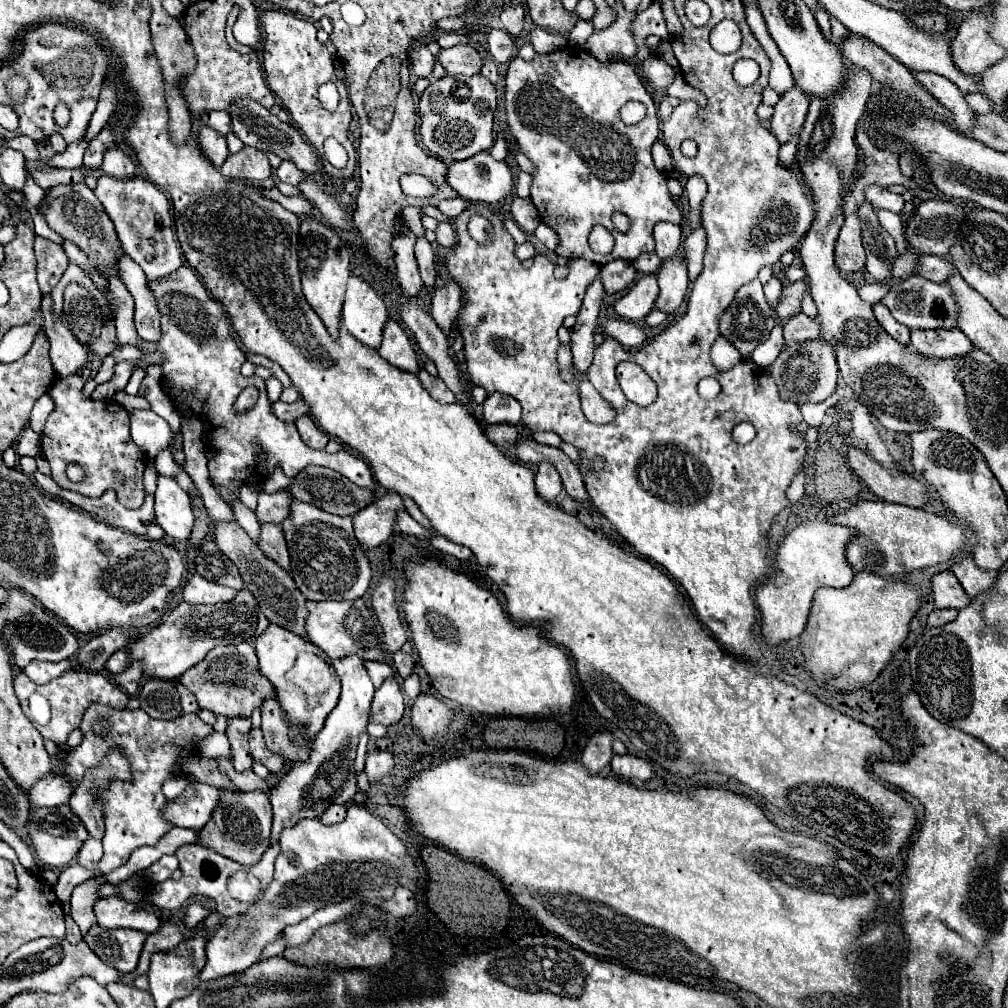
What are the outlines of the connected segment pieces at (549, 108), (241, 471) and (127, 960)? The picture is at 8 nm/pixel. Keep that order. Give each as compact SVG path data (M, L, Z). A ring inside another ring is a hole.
M568 46L568 48L562 48L562 50L556 50L552 54L536 54L532 60L522 60L522 58L514 58L510 62L510 68L508 68L508 74L506 74L506 122L508 122L508 128L510 128L510 134L516 138L520 150L532 160L534 164L534 174L532 174L532 188L530 188L530 196L532 196L532 202L534 206L538 208L540 216L564 216L564 218L542 218L544 224L548 224L550 228L554 228L560 236L560 246L556 248L556 254L558 256L564 256L564 258L570 258L570 256L578 256L578 258L586 258L586 260L592 260L594 264L598 266L604 266L606 262L610 260L616 260L616 258L624 258L624 260L634 260L636 256L640 256L642 252L652 252L654 250L654 238L652 238L652 228L656 222L660 220L668 220L668 222L674 222L674 224L680 224L682 220L682 212L680 208L676 206L676 202L670 198L670 192L668 192L668 186L666 186L666 178L664 174L654 166L654 160L652 160L652 144L658 140L658 116L656 116L656 106L650 98L650 94L646 92L646 88L642 86L640 78L636 76L634 68L626 62L598 62L592 54L588 54L584 48L576 48L576 46ZM628 100L638 100L642 102L648 112L644 116L642 122L634 124L634 126L626 126L622 120L620 120L620 108L628 102ZM612 212L624 212L628 214L628 218L632 220L632 226L626 234L618 232L612 222L610 222L610 216ZM594 224L602 224L612 236L614 236L614 248L610 254L596 254L592 252L592 248L588 246L588 234L590 230L594 228Z
M180 266L176 272L160 280L152 280L148 286L162 314L162 340L158 344L138 340L138 348L144 354L160 352L164 356L164 362L160 364L164 382L162 388L170 394L182 416L198 416L204 422L204 438L212 450L212 458L208 458L208 472L222 500L230 504L238 498L244 480L256 478L258 474L266 478L276 466L280 466L288 478L294 478L312 464L326 466L346 476L350 482L374 490L376 484L364 460L348 454L346 450L336 454L312 450L302 442L294 424L286 424L276 418L264 380L258 376L244 378L240 374L240 366L246 362L246 352L234 338L222 304L206 292L198 274L190 266ZM246 386L256 386L260 390L260 398L248 414L236 416L232 412L232 404Z
M92 926L84 936L86 944L104 964L128 974L136 968L146 934L136 930L106 930Z

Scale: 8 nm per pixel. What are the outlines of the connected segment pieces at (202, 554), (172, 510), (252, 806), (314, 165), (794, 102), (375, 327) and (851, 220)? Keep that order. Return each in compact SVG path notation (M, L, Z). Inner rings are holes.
M204 538L204 544L200 544L196 552L196 572L220 586L230 586L234 590L244 588L244 580L236 564L232 564L232 560L228 560L224 552L216 548L216 542L212 538Z
M158 476L156 488L156 520L158 526L174 540L186 540L192 532L194 512L190 496L168 476Z
M222 790L222 798L212 814L212 820L200 830L200 842L244 866L254 866L270 846L270 828L272 808L270 798L264 792L256 790L246 794Z
M236 100L230 106L230 116L232 116L232 130L234 134L246 144L246 146L254 146L258 150L272 150L278 158L282 160L292 160L304 174L316 174L318 166L320 166L320 158L316 154L316 150L312 148L312 144L308 144L304 140L304 136L300 134L300 130L292 124L284 124L280 122L274 114L270 114L266 108L262 108L258 102L254 100Z
M792 86L792 90L780 96L778 104L774 106L774 116L770 122L770 130L774 132L780 144L788 142L788 138L794 132L800 132L798 128L802 128L806 112L808 112L808 96L804 96L800 88Z
M350 274L348 278L342 318L356 340L370 348L380 346L382 328L388 320L388 308L378 292L356 274Z
M858 212L848 214L844 220L844 226L840 230L840 236L836 240L836 264L840 268L840 272L858 272L864 268L866 264L866 252L862 246L862 236L860 236L860 224L862 218L858 216Z

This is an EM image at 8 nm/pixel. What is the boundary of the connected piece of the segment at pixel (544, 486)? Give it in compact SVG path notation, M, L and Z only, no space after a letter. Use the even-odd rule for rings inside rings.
M544 462L538 466L536 490L538 490L538 496L542 496L542 500L550 504L558 504L558 496L562 492L562 480L552 464Z

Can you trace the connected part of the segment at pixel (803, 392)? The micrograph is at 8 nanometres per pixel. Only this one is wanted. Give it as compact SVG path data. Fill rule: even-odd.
M808 340L784 348L776 358L776 362L766 368L766 372L774 378L782 400L790 400L798 406L804 402L824 402L828 396L836 392L836 380L838 380L836 356L832 346L826 344L824 340Z

